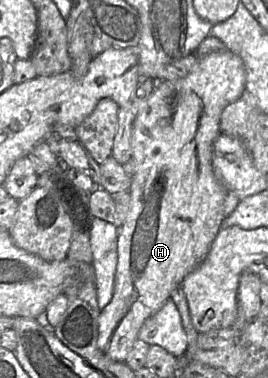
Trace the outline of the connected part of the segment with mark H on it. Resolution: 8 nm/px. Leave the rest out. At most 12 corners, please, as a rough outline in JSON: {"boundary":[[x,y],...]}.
{"boundary":[[231,50],[159,81],[98,348],[125,362],[205,259],[228,191],[221,114],[246,90]]}

